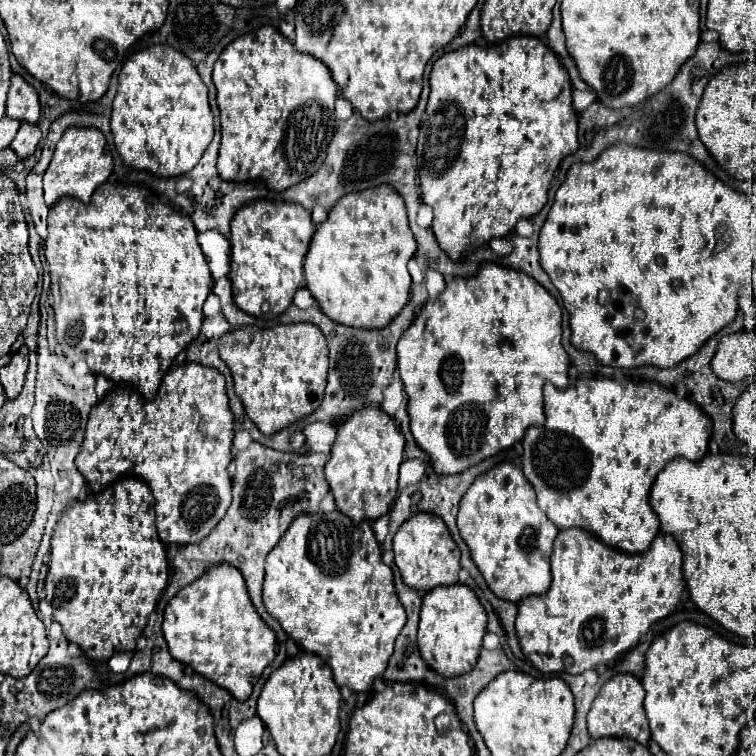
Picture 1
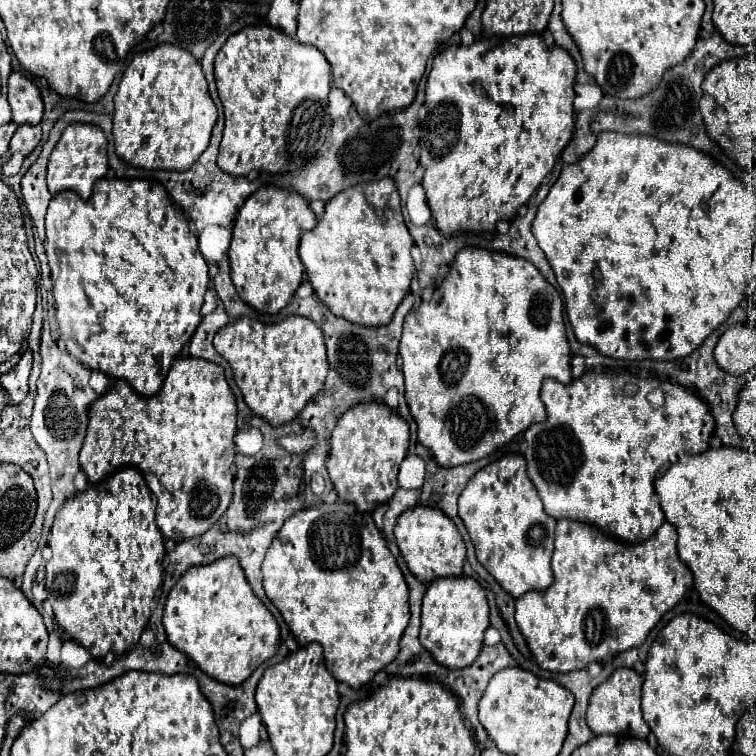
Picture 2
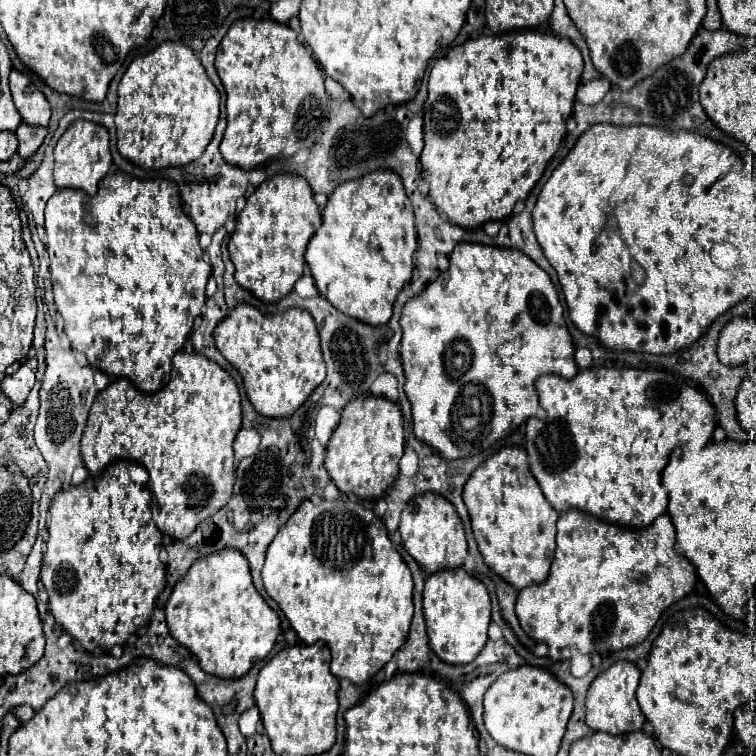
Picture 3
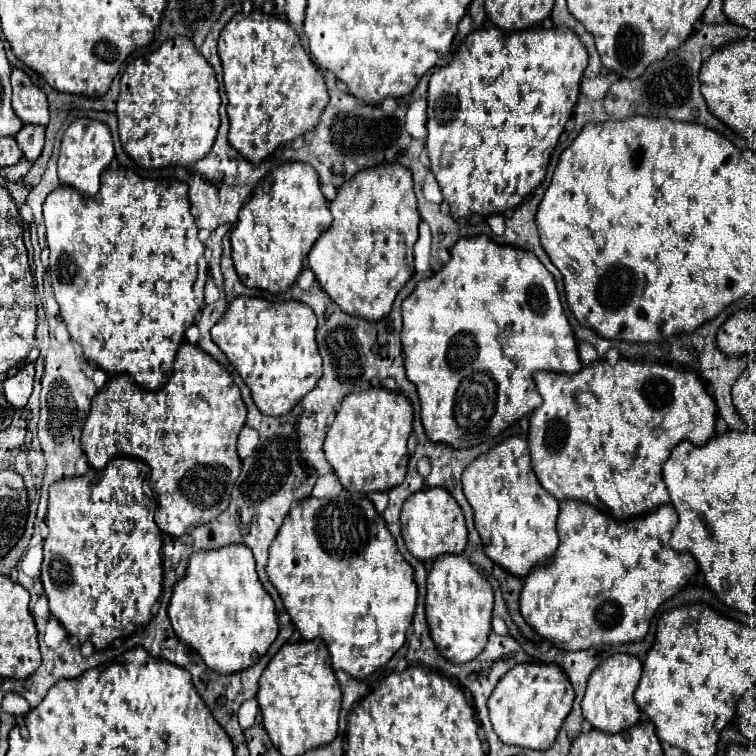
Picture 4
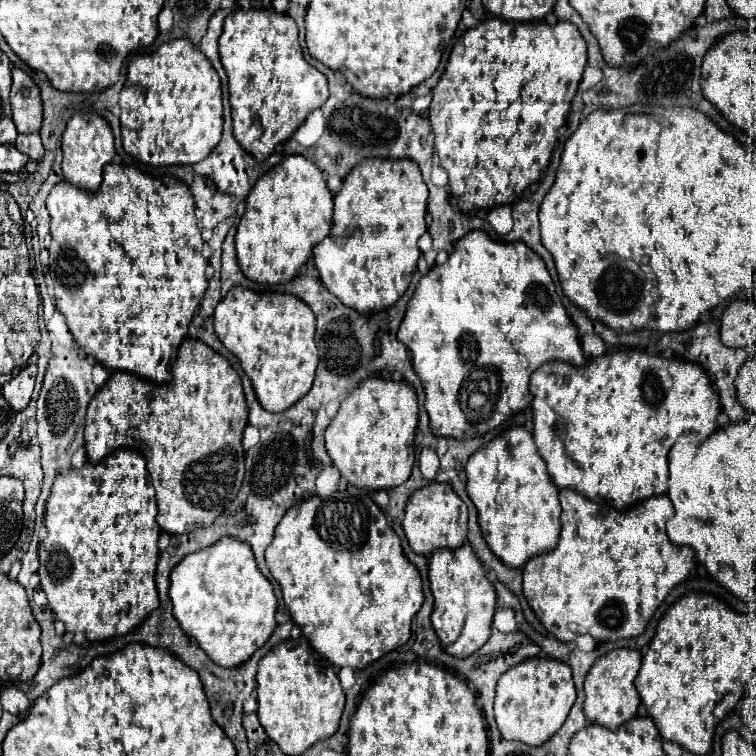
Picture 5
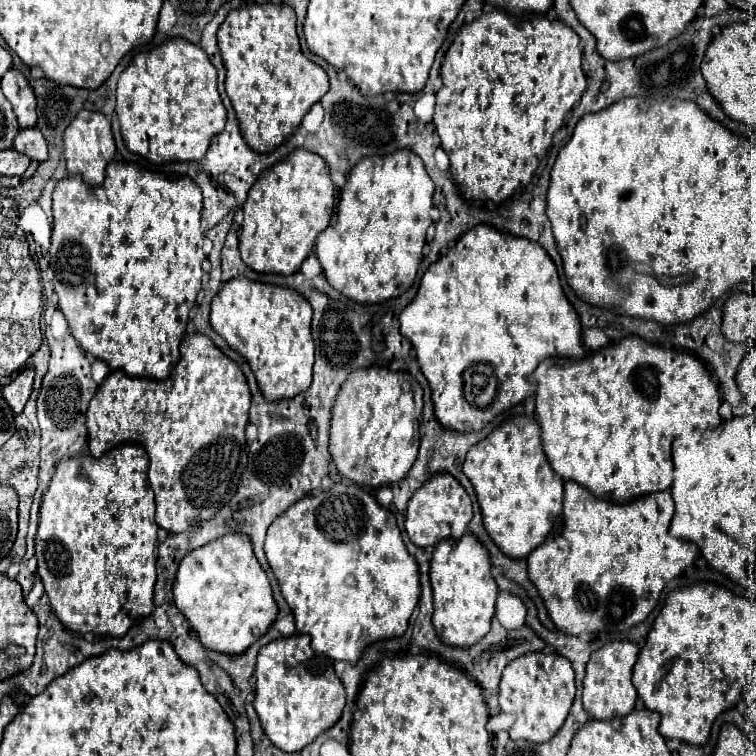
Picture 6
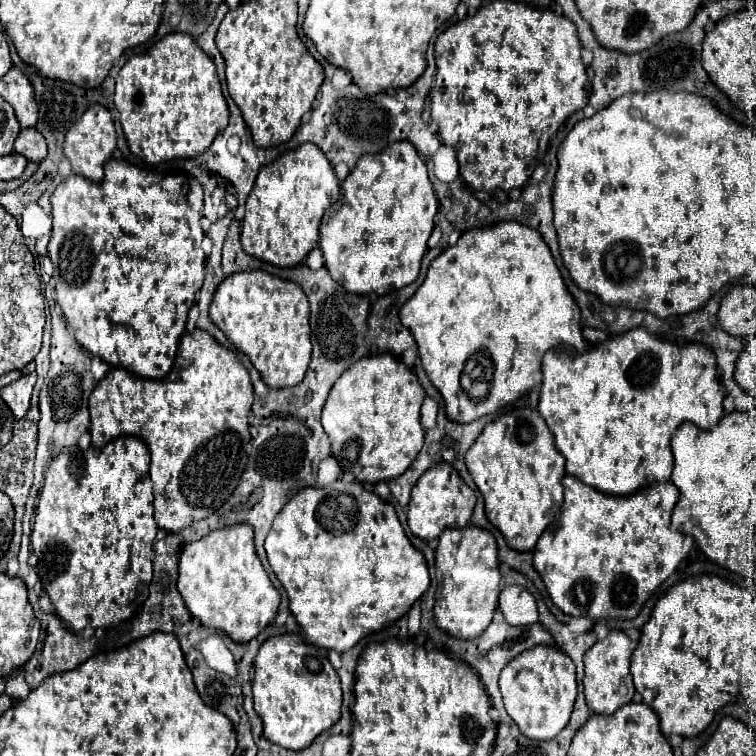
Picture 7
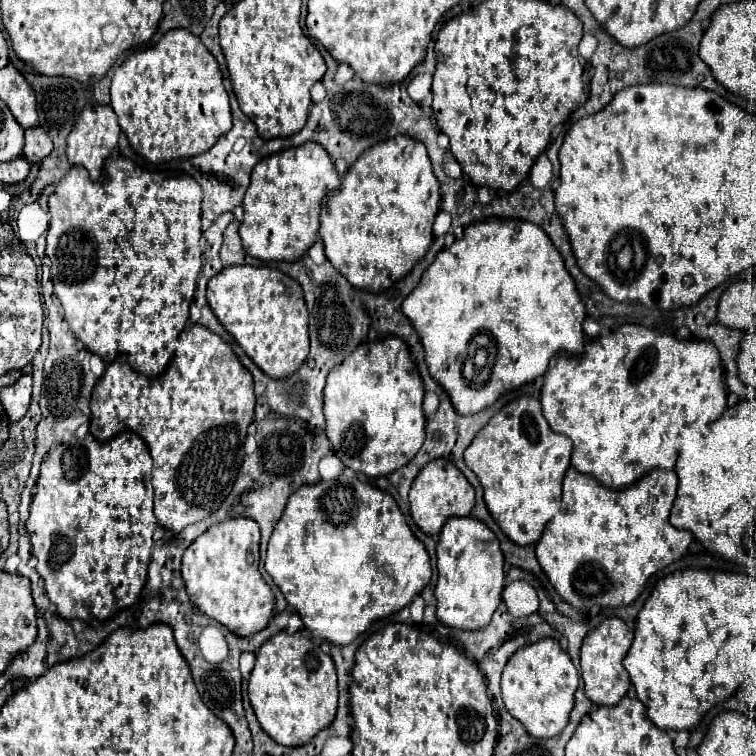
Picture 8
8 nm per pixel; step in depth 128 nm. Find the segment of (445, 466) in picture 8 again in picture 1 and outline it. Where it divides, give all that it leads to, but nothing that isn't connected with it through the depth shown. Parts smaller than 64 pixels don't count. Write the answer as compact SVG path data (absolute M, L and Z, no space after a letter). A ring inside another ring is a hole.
M420 512L412 516L394 536L394 562L400 570L402 582L416 592L430 592L436 586L452 586L458 582L460 550L452 540L444 520Z

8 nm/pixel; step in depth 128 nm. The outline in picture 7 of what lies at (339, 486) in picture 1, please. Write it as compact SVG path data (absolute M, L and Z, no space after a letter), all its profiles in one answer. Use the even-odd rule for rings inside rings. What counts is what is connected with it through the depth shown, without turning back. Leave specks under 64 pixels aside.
M392 354L366 356L352 364L332 386L322 410L322 426L330 438L332 456L338 460L342 470L352 472L358 482L370 484L394 480L396 476L404 474L424 444L424 430L420 426L420 406L424 396L426 394L418 382L418 376Z

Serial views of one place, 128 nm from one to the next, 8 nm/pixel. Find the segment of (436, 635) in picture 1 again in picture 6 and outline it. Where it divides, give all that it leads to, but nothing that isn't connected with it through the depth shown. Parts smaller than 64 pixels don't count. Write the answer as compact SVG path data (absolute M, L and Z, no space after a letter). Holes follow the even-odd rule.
M464 534L462 540L442 540L436 544L430 560L430 582L434 590L432 622L444 644L470 648L488 634L498 596L498 586L490 570L488 550L472 534Z

